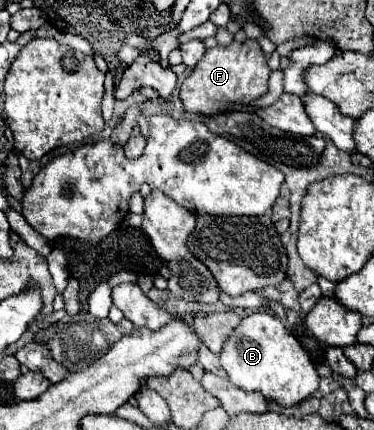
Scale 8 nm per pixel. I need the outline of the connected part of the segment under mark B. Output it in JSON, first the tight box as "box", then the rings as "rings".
{"box":[219,311,321,407],"rings":[[[265,311],[243,317],[235,335],[219,353],[219,361],[233,385],[243,391],[263,393],[281,407],[297,407],[319,389],[321,377],[308,353],[275,315]]]}

